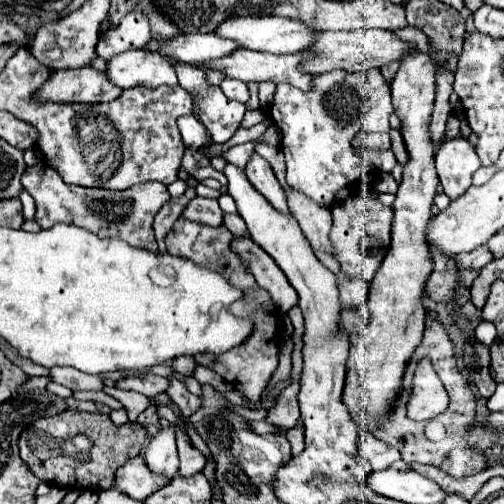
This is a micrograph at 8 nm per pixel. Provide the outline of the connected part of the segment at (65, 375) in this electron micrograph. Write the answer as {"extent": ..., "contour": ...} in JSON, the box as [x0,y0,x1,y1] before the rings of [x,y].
{"extent":[50,368,104,390],"contour":[[[50,368],[52,382],[58,382],[70,390],[104,390],[104,374],[86,374],[76,368]]]}

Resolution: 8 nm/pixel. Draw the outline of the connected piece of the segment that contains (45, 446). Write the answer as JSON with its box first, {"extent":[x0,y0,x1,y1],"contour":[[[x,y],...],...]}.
{"extent":[18,410,148,492],"contour":[[[64,410],[52,418],[38,418],[24,428],[18,448],[20,458],[40,482],[68,490],[102,492],[112,486],[116,468],[142,454],[146,440],[148,432],[142,424],[116,426],[106,414]]]}

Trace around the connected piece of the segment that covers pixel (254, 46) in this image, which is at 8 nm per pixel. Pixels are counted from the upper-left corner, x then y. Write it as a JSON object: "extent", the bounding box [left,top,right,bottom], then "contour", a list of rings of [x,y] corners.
{"extent":[214,16,316,54],"contour":[[[240,16],[240,18],[224,20],[214,30],[214,34],[218,34],[220,38],[234,40],[238,44],[238,48],[242,48],[242,50],[294,54],[294,52],[302,52],[304,48],[308,48],[316,32],[306,28],[304,24],[298,24],[296,20],[286,20],[286,18],[278,18],[278,16],[270,16],[270,18],[266,18],[266,16]]]}

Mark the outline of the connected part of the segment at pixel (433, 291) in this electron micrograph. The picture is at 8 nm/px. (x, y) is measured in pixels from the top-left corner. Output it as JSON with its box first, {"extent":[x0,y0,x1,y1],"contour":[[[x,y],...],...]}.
{"extent":[424,254,458,302],"contour":[[[434,254],[434,268],[432,274],[426,280],[424,296],[436,300],[436,302],[448,302],[454,298],[454,290],[458,286],[458,268],[454,264],[454,258]]]}

